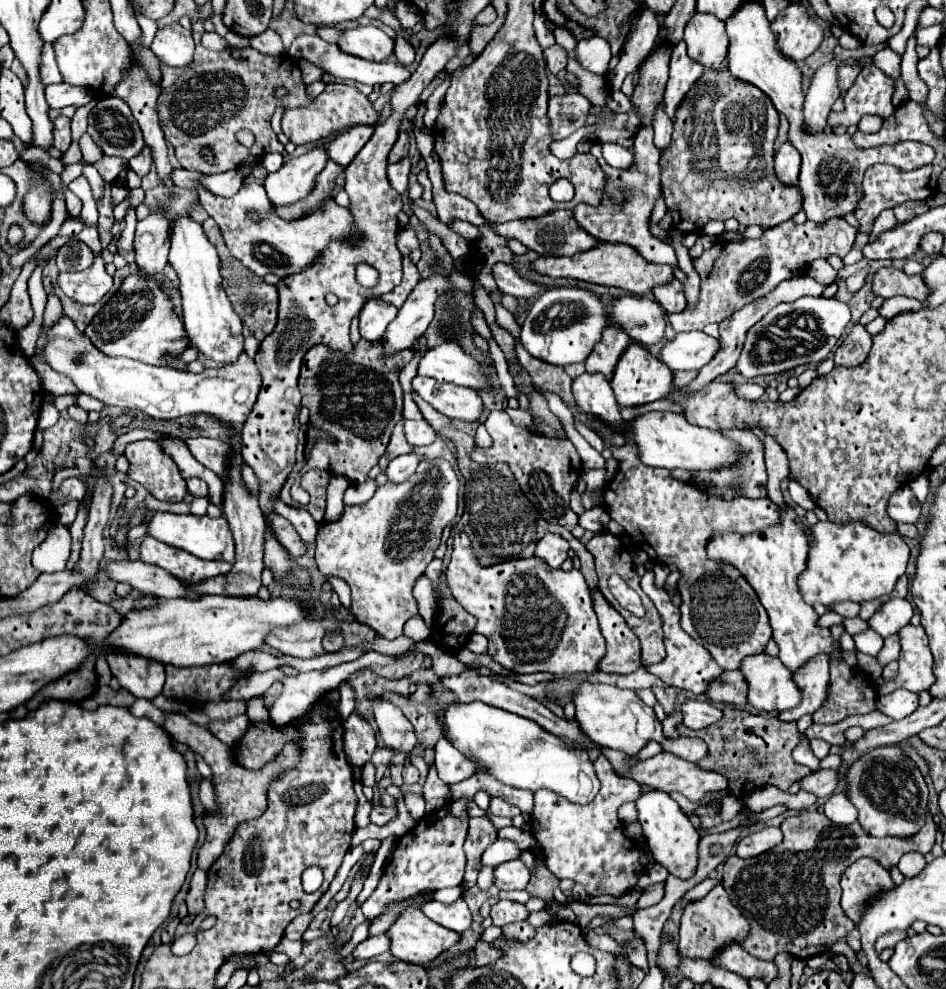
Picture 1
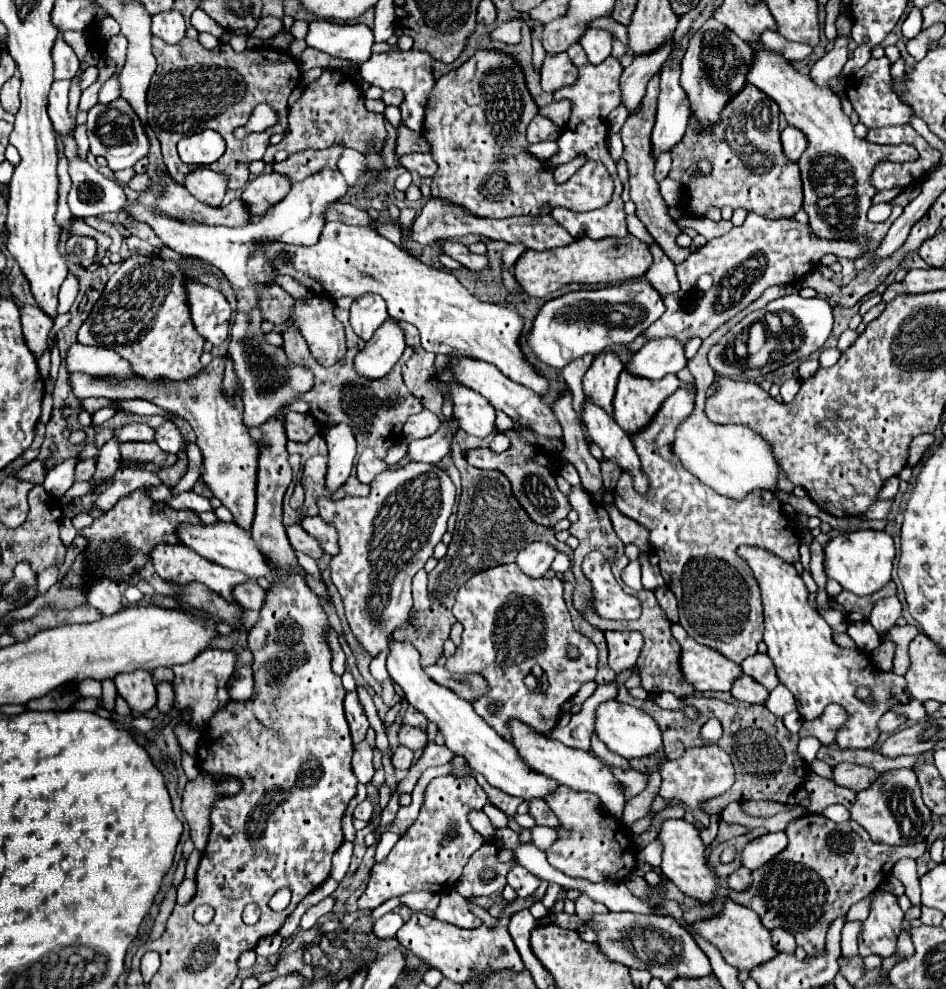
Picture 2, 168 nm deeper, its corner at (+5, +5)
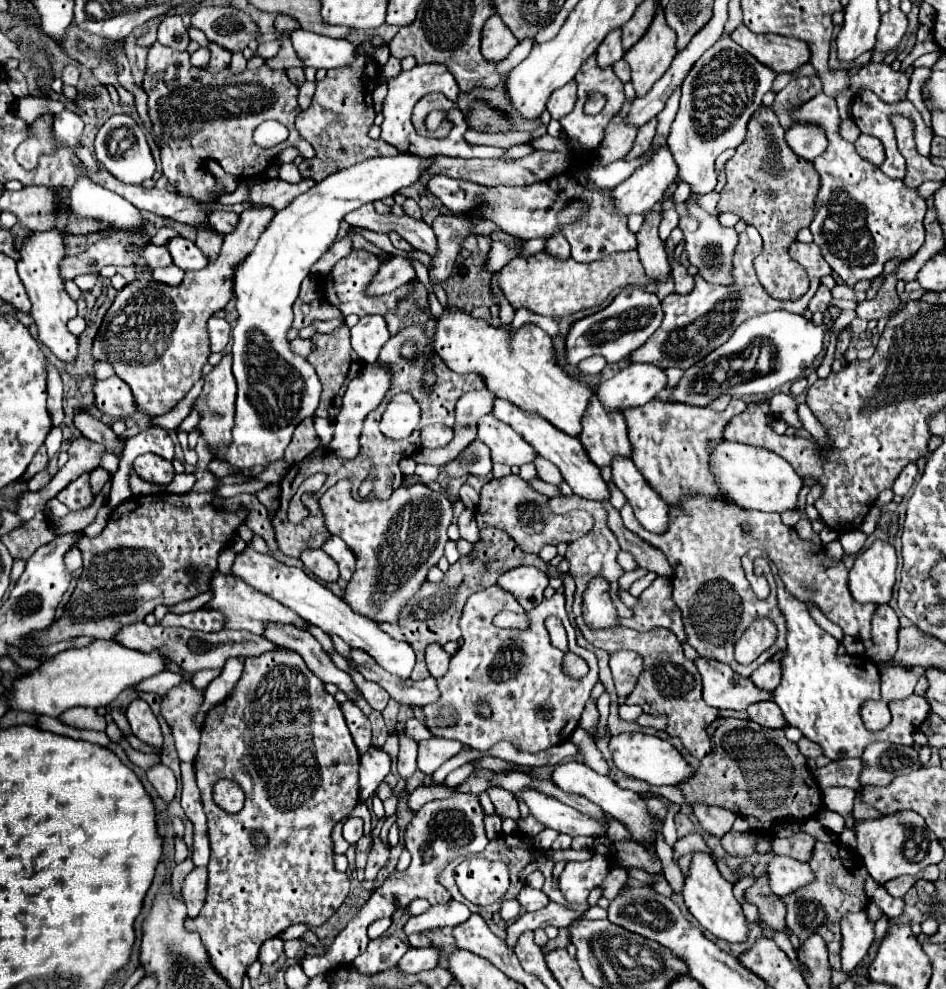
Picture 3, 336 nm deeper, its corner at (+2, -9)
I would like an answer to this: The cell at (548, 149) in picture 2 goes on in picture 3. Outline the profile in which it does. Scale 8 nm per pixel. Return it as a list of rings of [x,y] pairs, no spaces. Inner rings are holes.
[[[424,63],[424,65],[416,65],[410,71],[400,71],[396,77],[392,77],[388,81],[388,95],[382,103],[382,115],[384,115],[384,123],[382,123],[382,139],[388,141],[390,145],[394,145],[398,151],[402,153],[414,153],[414,155],[450,155],[450,157],[480,157],[480,159],[506,159],[506,149],[502,147],[480,147],[480,145],[470,145],[464,139],[464,133],[468,129],[468,125],[463,113],[457,105],[458,83],[456,79],[450,75],[450,71],[440,65],[440,63]],[[432,91],[444,91],[444,95],[448,99],[452,99],[454,107],[450,121],[453,123],[452,131],[448,137],[442,139],[422,137],[416,133],[414,125],[412,125],[412,109],[418,103],[420,97],[432,93]]]

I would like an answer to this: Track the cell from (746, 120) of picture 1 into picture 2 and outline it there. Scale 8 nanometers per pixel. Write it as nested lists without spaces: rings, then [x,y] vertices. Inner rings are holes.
[[[745,85],[737,97],[725,105],[721,111],[721,125],[693,137],[685,133],[679,145],[675,145],[671,165],[671,179],[681,181],[687,169],[695,169],[699,161],[709,161],[713,165],[711,175],[691,177],[685,189],[685,199],[681,199],[681,209],[687,215],[703,217],[709,207],[743,207],[755,211],[765,219],[793,217],[803,203],[801,173],[795,161],[789,161],[783,153],[779,139],[779,107],[777,103],[759,91],[755,85]]]

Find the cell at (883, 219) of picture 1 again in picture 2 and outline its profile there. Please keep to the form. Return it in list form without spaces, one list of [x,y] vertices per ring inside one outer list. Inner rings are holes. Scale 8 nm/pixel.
[[[753,45],[759,55],[749,71],[749,83],[769,95],[785,115],[789,125],[801,129],[807,139],[809,147],[799,159],[801,179],[805,201],[803,209],[809,215],[809,225],[813,233],[821,239],[855,239],[855,237],[869,237],[871,241],[879,243],[889,225],[903,213],[903,207],[893,207],[891,217],[883,223],[869,223],[867,211],[877,189],[871,185],[871,173],[879,161],[907,162],[918,157],[917,151],[909,145],[875,145],[855,137],[853,125],[849,117],[841,109],[839,97],[831,89],[817,87],[811,77],[797,73],[789,61],[785,61],[779,53],[771,53],[763,49],[763,45]],[[817,187],[817,199],[815,199]]]

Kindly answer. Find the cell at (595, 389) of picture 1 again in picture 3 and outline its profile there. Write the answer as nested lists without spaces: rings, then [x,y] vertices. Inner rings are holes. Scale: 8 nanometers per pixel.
[[[628,457],[612,459],[612,479],[626,495],[640,525],[654,533],[664,533],[668,527],[668,505],[662,501],[648,481],[640,475]]]

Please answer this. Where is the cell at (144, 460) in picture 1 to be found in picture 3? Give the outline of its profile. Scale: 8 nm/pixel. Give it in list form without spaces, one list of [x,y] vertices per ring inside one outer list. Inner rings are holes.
[[[146,453],[134,459],[134,471],[150,483],[158,483],[158,485],[168,485],[174,479],[174,467],[170,461],[160,459],[158,455]]]

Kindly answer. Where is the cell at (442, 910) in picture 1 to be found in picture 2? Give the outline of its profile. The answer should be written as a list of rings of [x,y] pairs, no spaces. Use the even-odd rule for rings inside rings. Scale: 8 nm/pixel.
[[[455,891],[441,895],[441,903],[435,909],[435,919],[461,929],[473,929],[481,925],[481,919],[469,911],[467,899]]]

